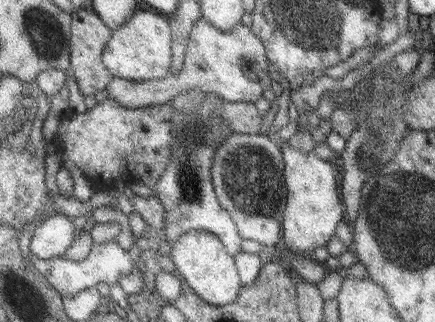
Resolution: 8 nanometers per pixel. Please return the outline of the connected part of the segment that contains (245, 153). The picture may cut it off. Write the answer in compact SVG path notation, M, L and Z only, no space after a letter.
M235 134L226 139L215 147L209 169L216 201L230 215L240 239L277 247L286 205L281 151L278 145L260 134Z

